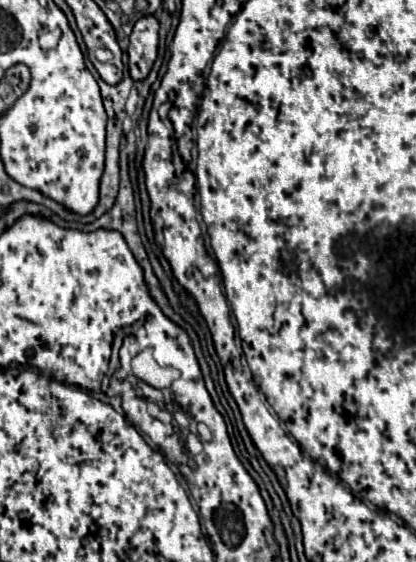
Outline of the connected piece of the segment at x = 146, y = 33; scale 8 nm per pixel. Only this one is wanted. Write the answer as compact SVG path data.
M143 16L129 36L129 74L133 80L145 80L157 58L159 22L155 16Z

